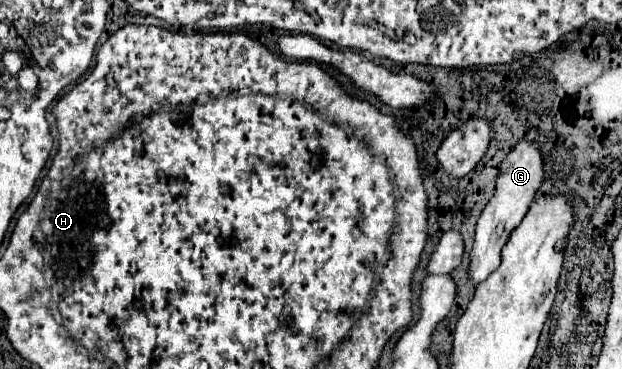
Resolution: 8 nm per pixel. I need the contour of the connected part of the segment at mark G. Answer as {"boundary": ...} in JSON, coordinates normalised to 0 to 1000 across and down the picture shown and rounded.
{"boundary":[[[838,374],[805,439],[799,499],[796,499],[796,526],[777,564],[777,580],[767,602],[767,640],[760,656],[757,721],[754,721],[754,753],[760,770],[777,764],[793,732],[799,732],[799,721],[805,715],[805,667],[815,656],[828,612],[838,607],[873,488],[876,488],[876,461],[873,461],[873,423],[870,423],[867,396],[854,379]]]}

